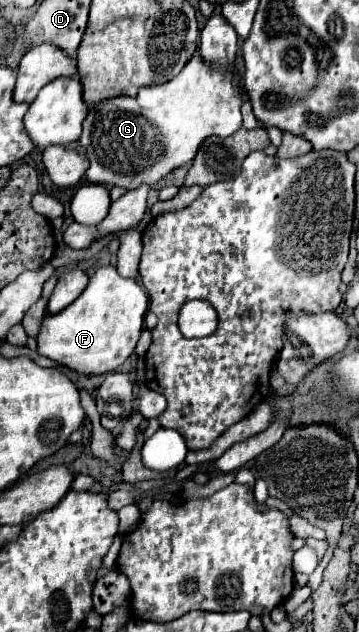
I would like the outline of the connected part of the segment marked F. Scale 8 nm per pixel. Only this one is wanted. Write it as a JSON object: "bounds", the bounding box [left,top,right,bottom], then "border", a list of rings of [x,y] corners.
{"bounds":[38,266,148,376],"border":[[[102,266],[90,278],[90,284],[78,300],[62,312],[46,314],[42,318],[38,354],[84,376],[114,372],[134,352],[146,310],[148,296],[144,288],[132,278],[122,278],[114,266]]]}

